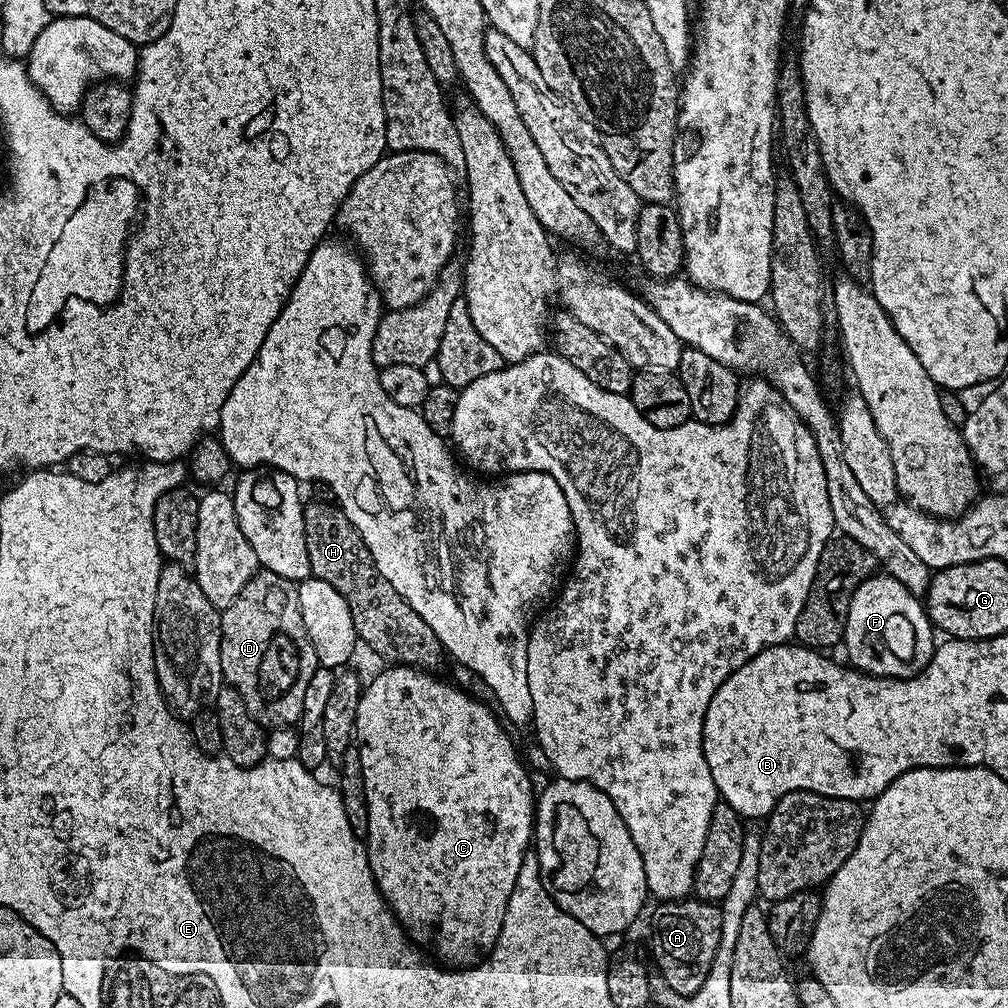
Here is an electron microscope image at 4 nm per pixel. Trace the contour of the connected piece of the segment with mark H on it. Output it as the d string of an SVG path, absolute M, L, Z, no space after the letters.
M316 500L305 503L304 529L312 576L322 582L330 582L330 586L342 594L346 606L350 606L359 643L388 660L384 662L421 670L436 670L440 656L445 655L440 639L400 597L398 590L394 590L394 586L390 586L390 582L378 574L370 550L344 511L335 503L323 504Z

